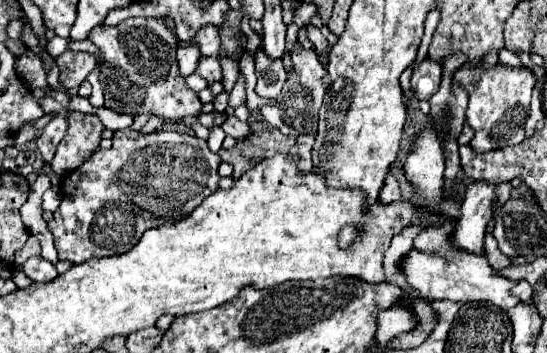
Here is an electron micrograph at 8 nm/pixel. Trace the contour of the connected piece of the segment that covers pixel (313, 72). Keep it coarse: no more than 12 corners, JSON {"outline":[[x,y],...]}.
{"outline":[[312,48],[262,118],[286,136],[314,134],[330,76]]}

